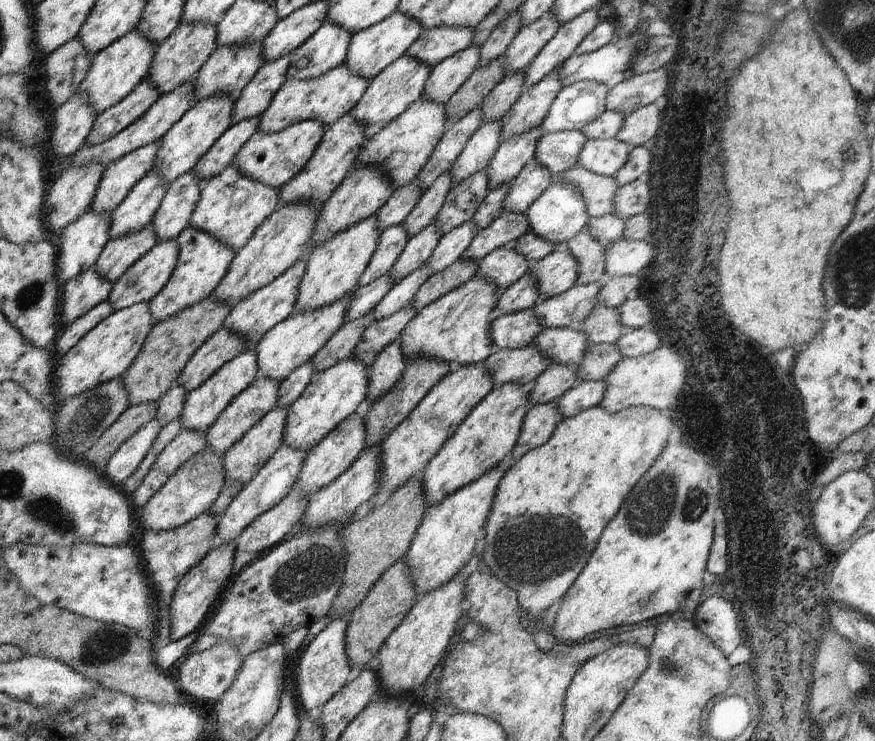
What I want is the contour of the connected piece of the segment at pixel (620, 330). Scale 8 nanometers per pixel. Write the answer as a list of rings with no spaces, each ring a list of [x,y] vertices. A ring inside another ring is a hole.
[[[597,304],[583,320],[582,332],[586,334],[589,343],[595,345],[598,343],[615,344],[622,334],[628,331],[619,318],[617,309]]]

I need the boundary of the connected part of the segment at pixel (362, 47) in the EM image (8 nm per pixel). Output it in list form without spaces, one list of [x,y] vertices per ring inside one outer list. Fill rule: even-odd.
[[[396,11],[382,22],[351,36],[344,64],[355,75],[360,75],[370,81],[389,64],[404,55],[410,45],[419,37],[421,30],[422,26],[416,22],[416,19]]]

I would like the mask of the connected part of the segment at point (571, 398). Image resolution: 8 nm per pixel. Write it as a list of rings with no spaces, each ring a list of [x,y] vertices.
[[[580,381],[556,400],[557,409],[564,419],[576,416],[588,407],[598,406],[605,392],[604,381]]]

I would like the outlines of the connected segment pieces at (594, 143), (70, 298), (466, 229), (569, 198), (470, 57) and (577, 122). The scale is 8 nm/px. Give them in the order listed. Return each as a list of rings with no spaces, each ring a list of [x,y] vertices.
[[[614,137],[588,139],[578,154],[577,164],[597,175],[612,177],[621,166],[624,166],[632,149],[631,144],[616,140]]]
[[[88,269],[62,284],[60,292],[60,312],[62,324],[68,325],[84,316],[92,307],[107,300],[113,284]]]
[[[470,220],[462,226],[443,234],[432,256],[426,262],[430,274],[435,275],[442,272],[458,261],[462,253],[470,246],[476,232],[477,228]]]
[[[556,178],[524,213],[526,215],[530,230],[540,238],[546,239],[552,244],[568,242],[580,233],[588,222],[589,216],[583,196],[575,186],[569,183],[562,183]]]
[[[472,44],[433,66],[425,82],[422,98],[446,105],[479,66],[479,48]]]
[[[580,81],[568,86],[563,86],[550,105],[548,114],[539,126],[543,134],[556,131],[575,131],[598,118],[607,108],[606,97],[610,86],[596,81]]]

